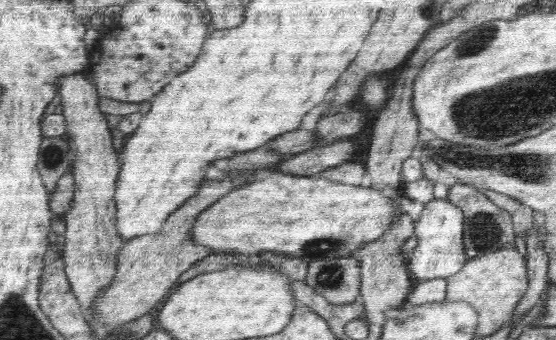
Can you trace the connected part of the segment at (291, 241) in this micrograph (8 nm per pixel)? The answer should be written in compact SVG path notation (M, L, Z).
M269 173L249 185L229 191L227 195L207 206L207 209L197 216L195 225L190 227L189 236L195 245L209 248L211 254L241 253L248 257L259 256L261 251L277 251L301 257L307 263L324 261L327 258L341 259L357 255L359 247L363 247L365 242L377 239L390 228L394 219L402 212L399 205L392 205L393 198L397 196L388 194L387 190L331 183L316 175Z

